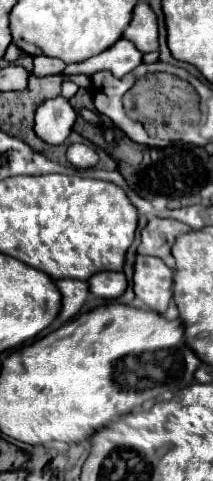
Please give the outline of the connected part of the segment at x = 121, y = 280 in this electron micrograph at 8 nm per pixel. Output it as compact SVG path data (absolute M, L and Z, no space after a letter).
M98 272L90 276L86 282L90 292L104 300L114 300L122 296L126 290L126 276L122 272Z

